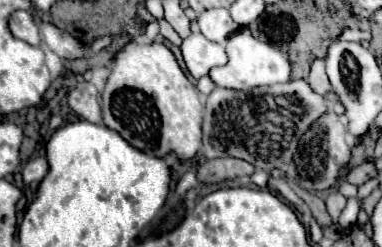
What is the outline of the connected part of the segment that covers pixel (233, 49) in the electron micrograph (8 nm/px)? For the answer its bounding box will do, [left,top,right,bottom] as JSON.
[209,27,291,89]

